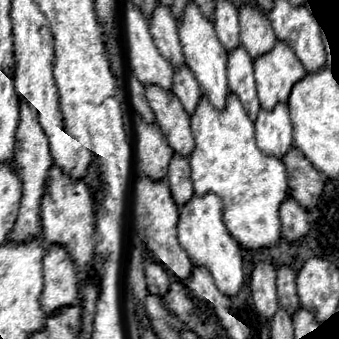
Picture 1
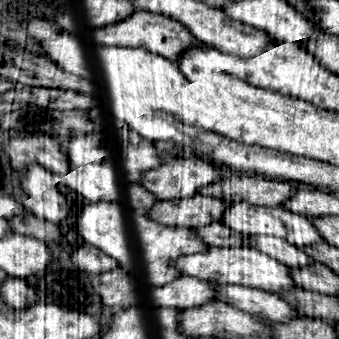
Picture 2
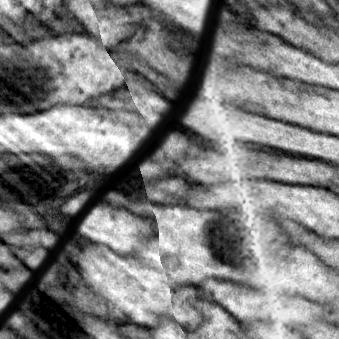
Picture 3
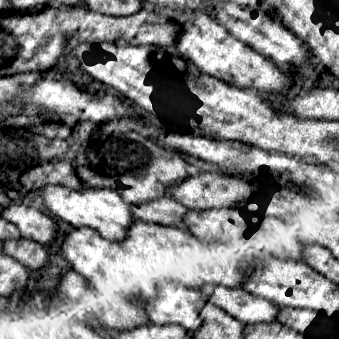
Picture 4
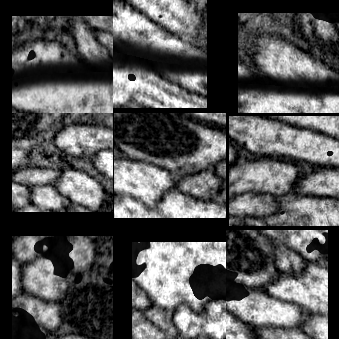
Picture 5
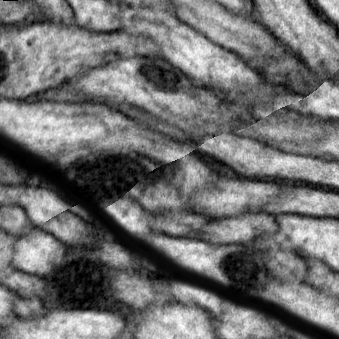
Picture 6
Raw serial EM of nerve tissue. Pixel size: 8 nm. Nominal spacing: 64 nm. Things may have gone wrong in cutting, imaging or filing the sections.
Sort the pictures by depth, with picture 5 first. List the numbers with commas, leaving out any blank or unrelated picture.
5, 3, 6, 4, 2, 1

